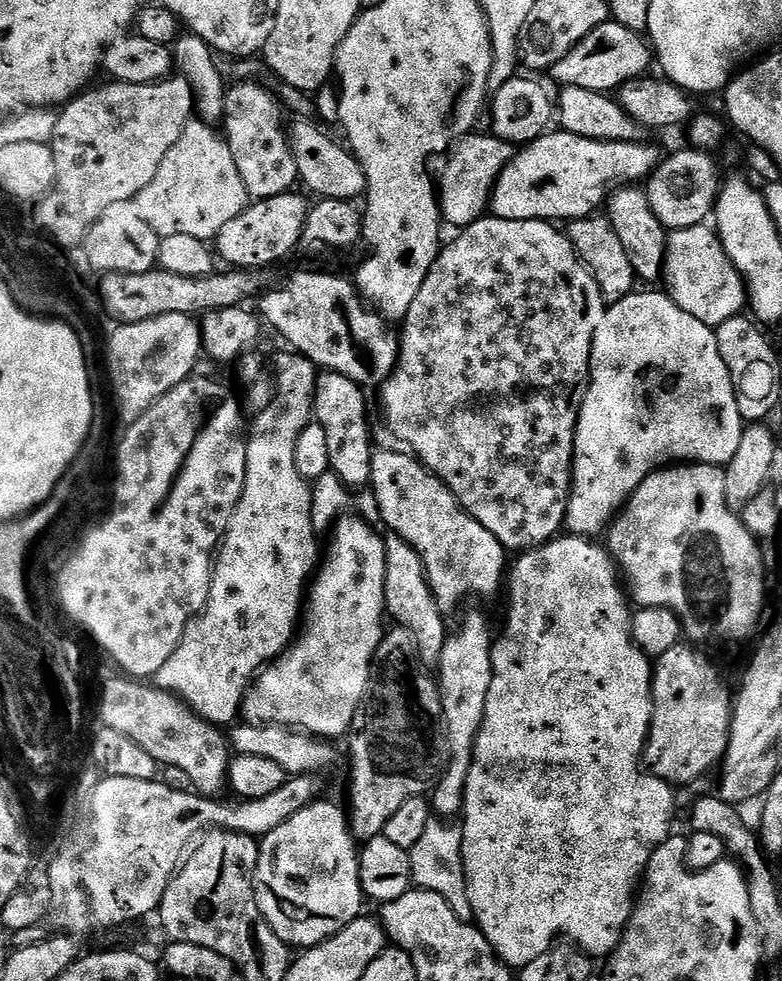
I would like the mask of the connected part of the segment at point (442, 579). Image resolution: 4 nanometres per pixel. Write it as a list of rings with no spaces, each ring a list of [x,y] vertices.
[[[380,450],[372,453],[372,478],[370,481],[370,489],[378,500],[378,510],[381,511],[381,521],[383,527],[388,527],[389,533],[395,534],[401,540],[406,541],[424,560],[424,569],[428,574],[428,584],[432,587],[440,611],[445,614],[451,614],[463,600],[468,600],[471,596],[492,596],[496,591],[503,589],[506,584],[506,573],[510,568],[510,556],[506,551],[504,544],[498,542],[498,538],[494,538],[494,534],[490,534],[490,530],[486,530],[486,526],[482,526],[482,522],[478,522],[471,516],[468,511],[460,505],[458,498],[434,475],[425,464],[421,464],[415,456],[407,451],[399,450],[400,452],[380,452]]]

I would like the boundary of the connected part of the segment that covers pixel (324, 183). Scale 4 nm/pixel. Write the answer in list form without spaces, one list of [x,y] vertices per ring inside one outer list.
[[[296,118],[290,124],[290,143],[294,162],[298,166],[298,180],[301,185],[309,188],[307,191],[313,197],[323,199],[340,199],[355,201],[355,196],[365,195],[368,183],[364,177],[364,171],[351,151],[339,139],[331,140],[325,129],[319,123],[308,118]]]

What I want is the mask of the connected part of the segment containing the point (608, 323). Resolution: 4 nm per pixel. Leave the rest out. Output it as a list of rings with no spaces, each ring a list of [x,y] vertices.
[[[640,291],[611,305],[594,334],[592,375],[576,427],[572,493],[568,499],[566,528],[574,536],[596,538],[600,531],[601,535],[651,472],[675,465],[675,460],[727,466],[742,442],[746,418],[738,410],[730,370],[718,354],[715,331],[686,314],[663,291]]]

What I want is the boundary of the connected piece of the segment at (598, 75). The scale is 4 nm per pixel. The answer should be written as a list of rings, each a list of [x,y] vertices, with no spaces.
[[[615,22],[598,25],[590,35],[584,36],[566,58],[562,58],[550,70],[557,85],[569,88],[578,86],[582,90],[594,90],[605,94],[615,93],[629,80],[638,80],[654,64],[654,52],[649,41],[641,33],[626,30],[626,26]]]

